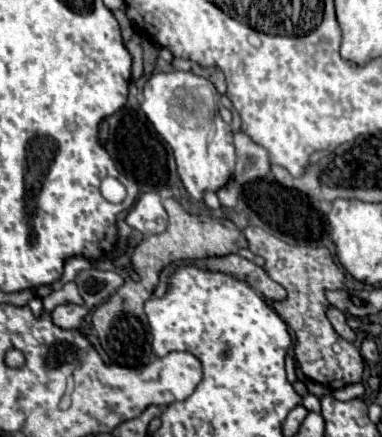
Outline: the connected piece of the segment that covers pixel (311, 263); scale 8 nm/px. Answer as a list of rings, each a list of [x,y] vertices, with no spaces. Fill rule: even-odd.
[[[248,226],[242,230],[248,240],[248,250],[252,254],[258,254],[266,260],[266,272],[272,280],[278,280],[280,286],[288,292],[288,298],[280,302],[280,318],[292,328],[296,334],[296,360],[302,368],[302,372],[318,382],[326,384],[332,390],[338,390],[346,384],[360,382],[364,360],[360,356],[360,350],[342,340],[336,330],[332,328],[330,320],[326,318],[326,310],[332,306],[326,298],[326,290],[346,290],[346,276],[336,266],[332,254],[324,246],[290,246],[280,238],[270,236],[262,228]]]

